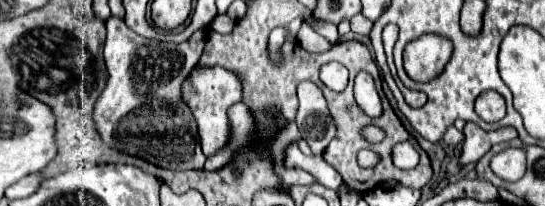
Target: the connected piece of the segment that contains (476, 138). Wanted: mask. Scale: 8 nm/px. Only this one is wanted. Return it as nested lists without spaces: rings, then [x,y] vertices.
[[[466,122],[464,126],[464,146],[462,146],[462,164],[478,162],[494,144],[508,142],[518,134],[514,128],[498,128],[494,132],[484,132],[478,124]]]

